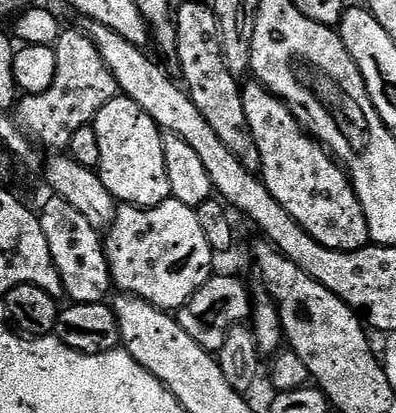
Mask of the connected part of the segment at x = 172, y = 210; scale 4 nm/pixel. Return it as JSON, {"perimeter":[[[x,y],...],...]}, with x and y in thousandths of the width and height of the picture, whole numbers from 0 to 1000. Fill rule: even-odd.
{"perimeter":[[[432,479],[386,504],[341,504],[336,494],[303,494],[293,506],[293,533],[260,584],[285,690],[303,697],[306,709],[348,717],[371,736],[412,746],[427,760],[452,751],[540,663],[540,613],[530,586],[520,586],[520,567],[510,567],[495,506]]]}

